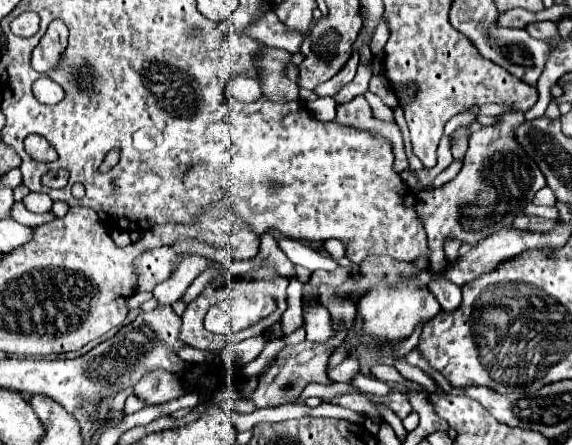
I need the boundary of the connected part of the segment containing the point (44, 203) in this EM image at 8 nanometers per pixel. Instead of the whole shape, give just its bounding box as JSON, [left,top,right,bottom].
[22,192,52,214]

